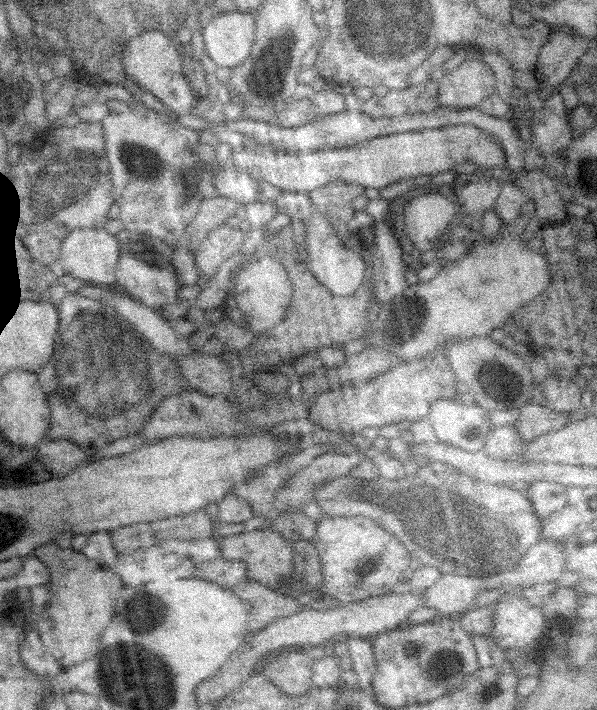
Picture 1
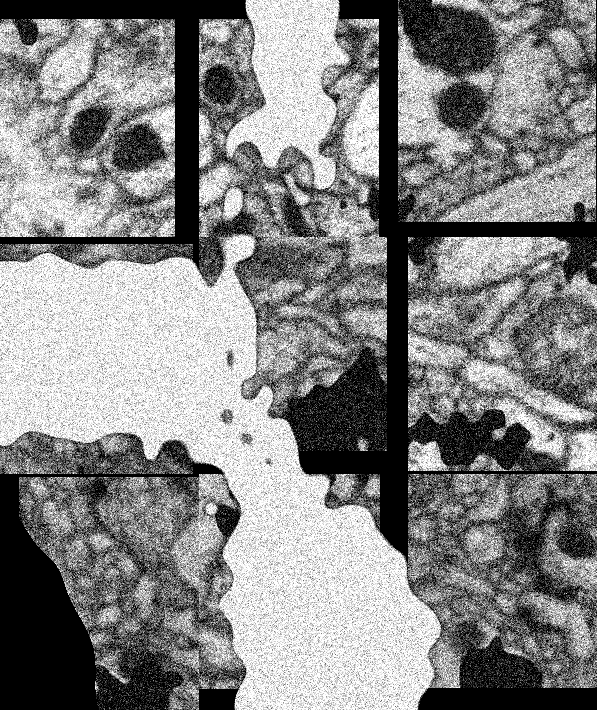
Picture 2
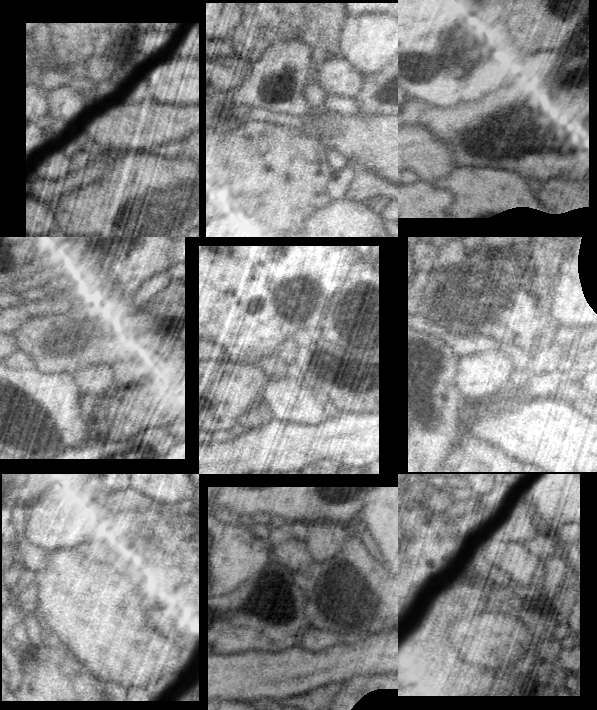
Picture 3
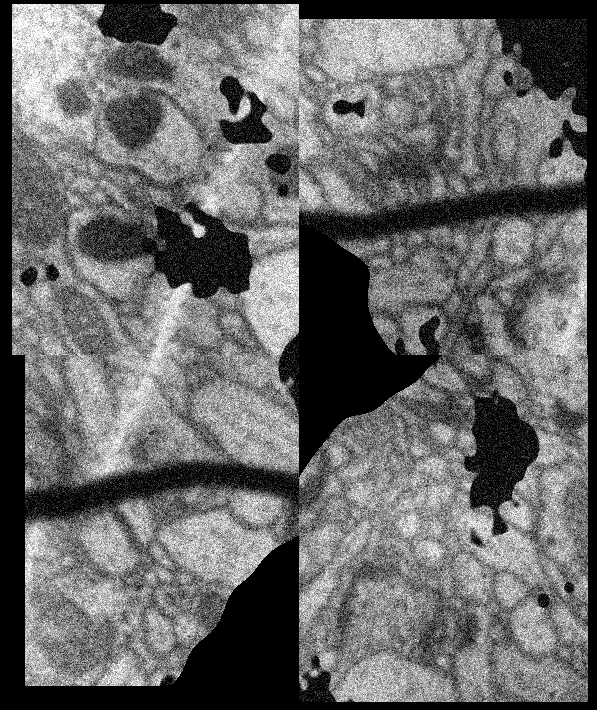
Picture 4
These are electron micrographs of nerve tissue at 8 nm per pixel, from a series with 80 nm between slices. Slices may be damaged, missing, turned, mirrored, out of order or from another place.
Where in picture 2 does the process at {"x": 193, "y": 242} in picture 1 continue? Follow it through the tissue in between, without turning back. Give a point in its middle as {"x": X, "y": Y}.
{"x": 494, "y": 504}

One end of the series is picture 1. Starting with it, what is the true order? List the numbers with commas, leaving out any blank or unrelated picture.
1, 2, 4, 3

